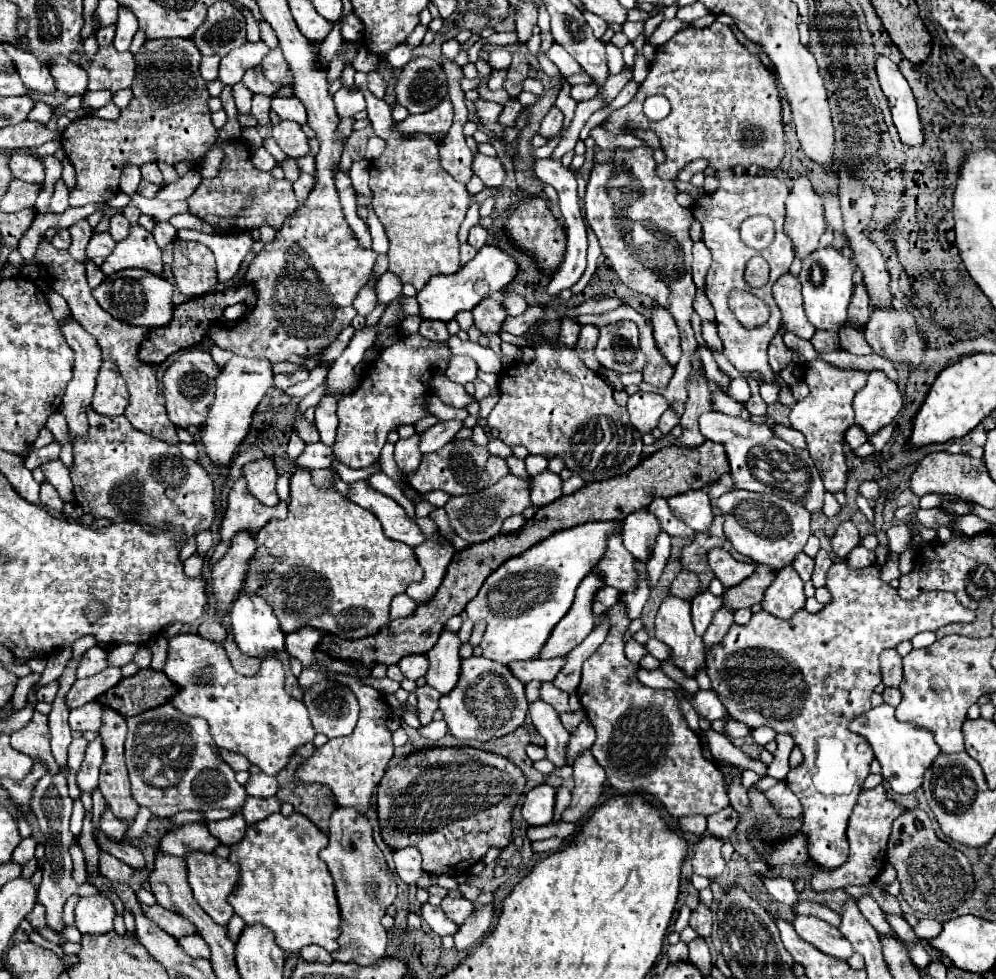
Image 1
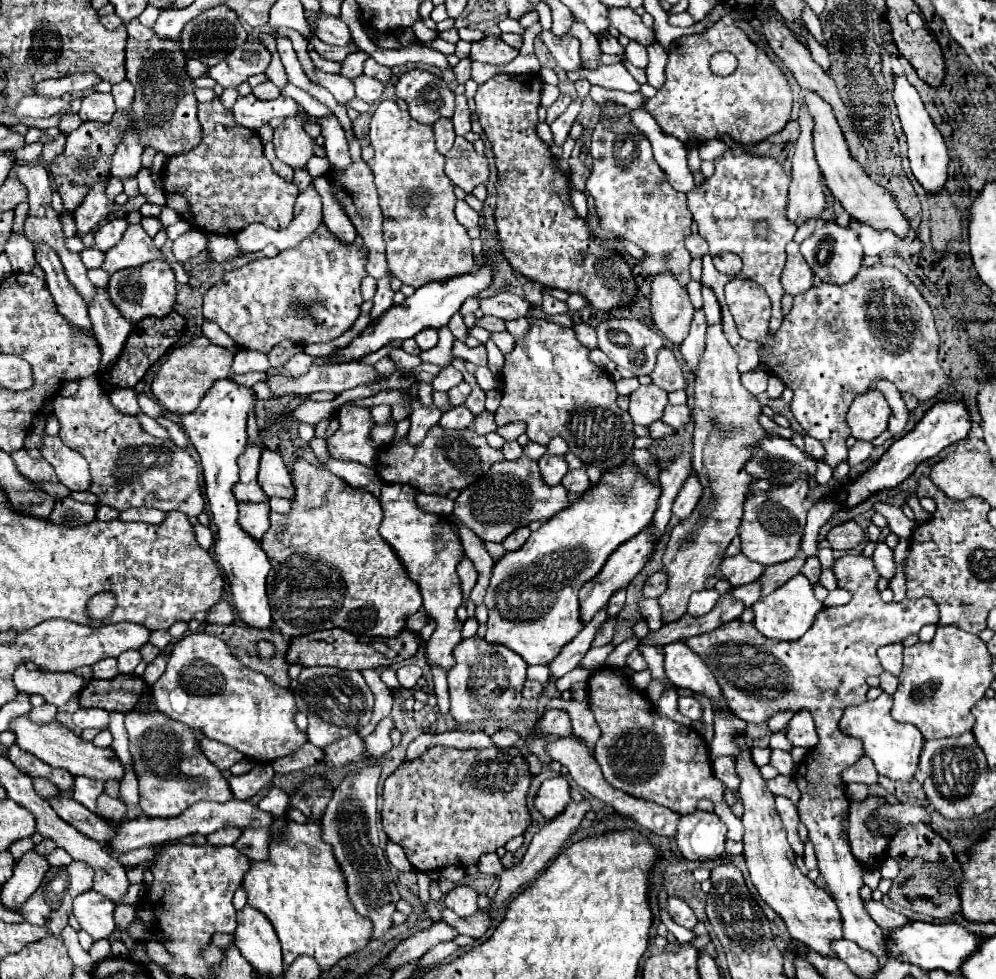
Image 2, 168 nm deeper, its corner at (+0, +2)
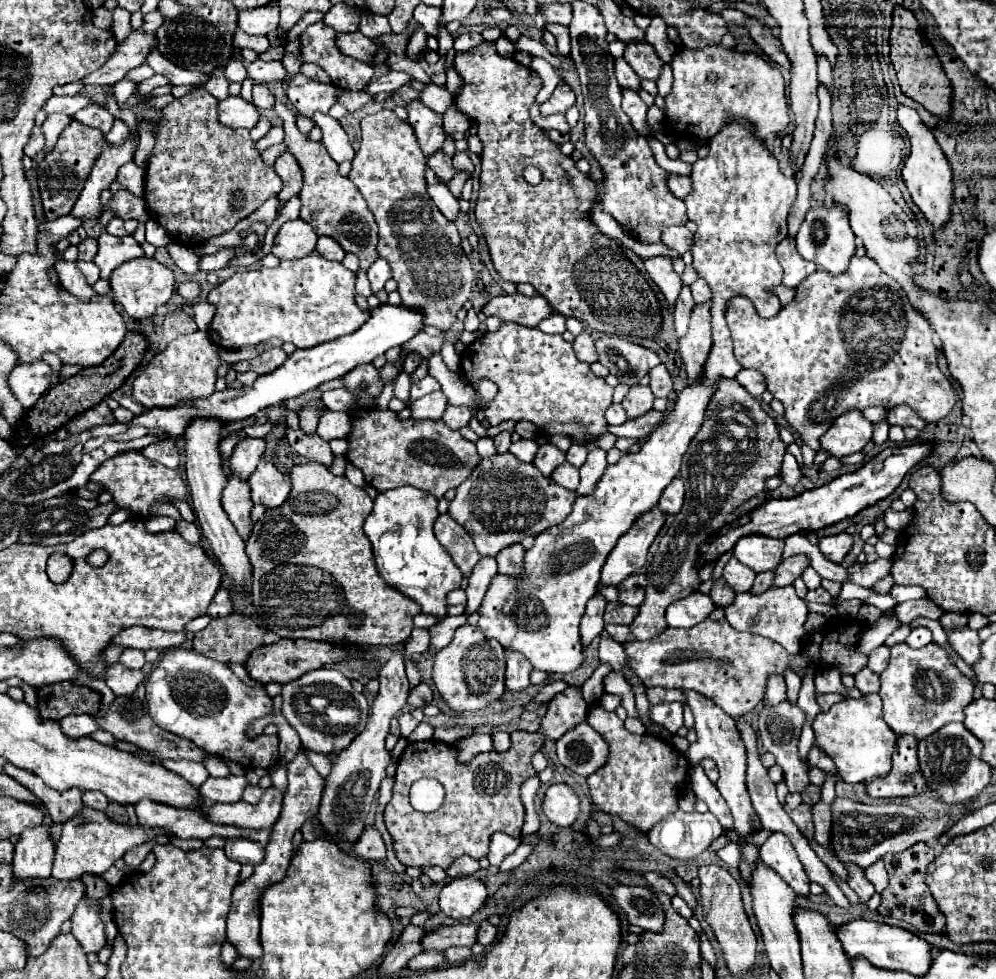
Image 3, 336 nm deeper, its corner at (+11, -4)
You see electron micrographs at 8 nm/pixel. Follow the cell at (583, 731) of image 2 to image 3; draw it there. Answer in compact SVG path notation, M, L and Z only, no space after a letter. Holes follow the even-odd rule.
M586 722L566 732L556 742L556 748L560 762L570 772L584 778L588 778L590 772L596 772L608 762L608 744Z

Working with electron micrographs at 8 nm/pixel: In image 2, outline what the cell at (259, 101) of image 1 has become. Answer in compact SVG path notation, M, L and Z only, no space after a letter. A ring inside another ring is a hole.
M265 82L253 88L253 96L259 100L273 100L273 98L279 98L279 88L273 86L273 82Z

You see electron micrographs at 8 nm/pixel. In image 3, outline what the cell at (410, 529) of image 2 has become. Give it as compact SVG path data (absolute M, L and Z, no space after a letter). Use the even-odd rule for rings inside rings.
M412 486L382 492L374 500L374 510L364 522L364 532L372 542L380 576L390 586L416 600L422 606L422 612L442 620L446 616L446 594L460 588L462 572L432 532L434 520L438 518L436 504L438 500L432 494Z

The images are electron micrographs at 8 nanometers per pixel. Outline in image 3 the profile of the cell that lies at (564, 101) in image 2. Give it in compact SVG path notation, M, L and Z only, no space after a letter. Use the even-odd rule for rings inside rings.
M560 82L560 84L556 86L554 94L550 96L550 100L546 100L546 102L540 106L540 112L542 112L544 116L554 114L554 112L566 112L574 102L576 102L576 98L574 98L572 88L570 88L566 82Z

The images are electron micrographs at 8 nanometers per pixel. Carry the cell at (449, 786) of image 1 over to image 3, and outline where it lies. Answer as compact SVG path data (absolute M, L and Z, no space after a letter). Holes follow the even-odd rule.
M566 688L548 704L540 732L512 732L510 750L478 754L470 764L458 764L458 752L450 744L438 740L410 742L396 764L394 794L384 810L384 822L394 840L394 852L398 860L404 866L424 868L432 864L446 870L462 854L468 854L476 860L486 856L494 832L506 832L512 838L520 838L524 824L520 786L524 780L536 776L536 770L530 764L532 754L536 754L546 740L558 740L572 726L584 722L586 710L588 704L584 702L580 688ZM420 778L436 778L446 790L444 804L436 812L418 812L408 802L408 790L412 782Z

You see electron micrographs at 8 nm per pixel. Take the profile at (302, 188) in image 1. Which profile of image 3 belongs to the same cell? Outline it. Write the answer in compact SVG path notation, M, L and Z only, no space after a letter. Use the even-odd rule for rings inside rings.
M296 218L292 222L286 222L274 244L272 244L272 254L280 260L296 260L296 258L304 258L308 256L308 252L316 250L316 242L318 236L314 232L312 226L308 226L308 222Z

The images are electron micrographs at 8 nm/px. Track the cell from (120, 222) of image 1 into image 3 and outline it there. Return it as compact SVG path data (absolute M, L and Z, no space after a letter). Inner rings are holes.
M86 238L78 244L78 260L92 260L96 256L96 248L98 248L98 242L94 238Z

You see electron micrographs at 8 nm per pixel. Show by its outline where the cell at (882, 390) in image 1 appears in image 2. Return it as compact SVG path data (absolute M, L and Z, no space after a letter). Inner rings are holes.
M871 388L853 400L847 412L847 424L857 440L873 440L887 430L889 414L891 408L885 396L877 388Z

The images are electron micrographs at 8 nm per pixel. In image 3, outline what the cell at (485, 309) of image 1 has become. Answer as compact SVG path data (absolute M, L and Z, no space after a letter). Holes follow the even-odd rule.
M496 296L484 308L486 316L498 316L502 322L516 322L528 328L536 328L542 320L554 314L552 306L542 296Z

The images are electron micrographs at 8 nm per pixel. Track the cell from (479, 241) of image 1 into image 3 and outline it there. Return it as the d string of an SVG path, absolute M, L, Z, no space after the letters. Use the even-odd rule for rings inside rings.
M428 184L428 194L434 200L434 204L438 206L438 210L448 218L448 220L456 220L458 216L458 200L452 196L452 192L444 186L444 184Z

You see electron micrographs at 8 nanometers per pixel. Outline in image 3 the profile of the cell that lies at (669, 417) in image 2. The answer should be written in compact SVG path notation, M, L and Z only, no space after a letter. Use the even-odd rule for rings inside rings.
M650 410L650 412L644 414L644 416L626 420L622 426L609 425L608 432L614 434L614 436L626 436L626 438L642 440L642 438L646 438L646 436L648 436L648 434L662 422L662 418L664 418L662 412L658 412L658 410Z

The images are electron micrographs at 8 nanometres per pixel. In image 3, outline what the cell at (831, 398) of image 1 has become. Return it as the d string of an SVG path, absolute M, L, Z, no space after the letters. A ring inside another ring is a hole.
M852 256L850 266L840 276L816 270L796 290L794 302L768 320L760 318L746 298L736 296L728 304L726 320L732 330L736 360L742 368L756 368L766 376L768 390L784 404L784 416L804 444L820 450L820 436L830 428L832 420L848 410L864 410L866 406L890 410L898 404L908 404L928 422L936 422L952 410L958 398L950 380L938 368L938 350L930 324L912 308L900 284L888 278L872 258Z

